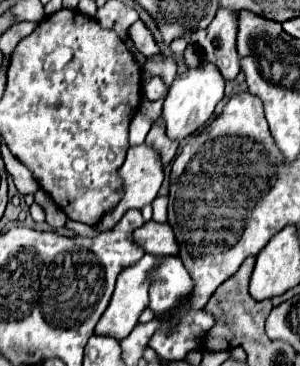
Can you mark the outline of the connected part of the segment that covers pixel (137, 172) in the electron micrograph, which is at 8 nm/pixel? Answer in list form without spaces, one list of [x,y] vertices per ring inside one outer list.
[[[146,143],[130,147],[120,177],[124,181],[124,197],[120,205],[108,213],[104,221],[100,221],[96,227],[100,231],[112,229],[128,209],[142,209],[156,199],[164,181],[164,165],[160,161],[160,153]]]

